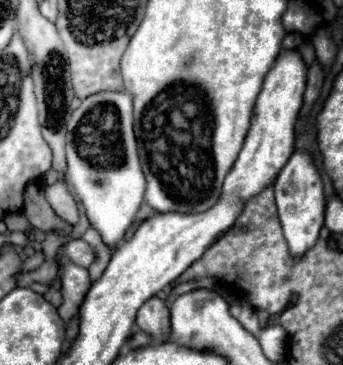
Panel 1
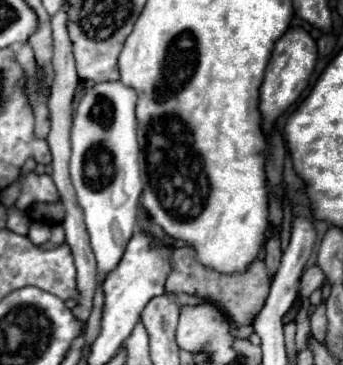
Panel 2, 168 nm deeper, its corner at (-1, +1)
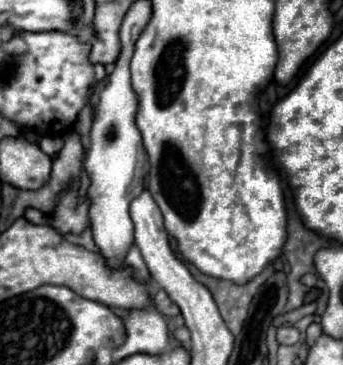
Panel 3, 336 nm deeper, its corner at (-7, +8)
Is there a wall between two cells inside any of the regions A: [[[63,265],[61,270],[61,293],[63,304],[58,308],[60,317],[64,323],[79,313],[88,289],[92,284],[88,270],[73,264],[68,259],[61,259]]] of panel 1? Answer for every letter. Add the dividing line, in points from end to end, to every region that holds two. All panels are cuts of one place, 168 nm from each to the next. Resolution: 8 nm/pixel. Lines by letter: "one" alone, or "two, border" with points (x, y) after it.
A: one

